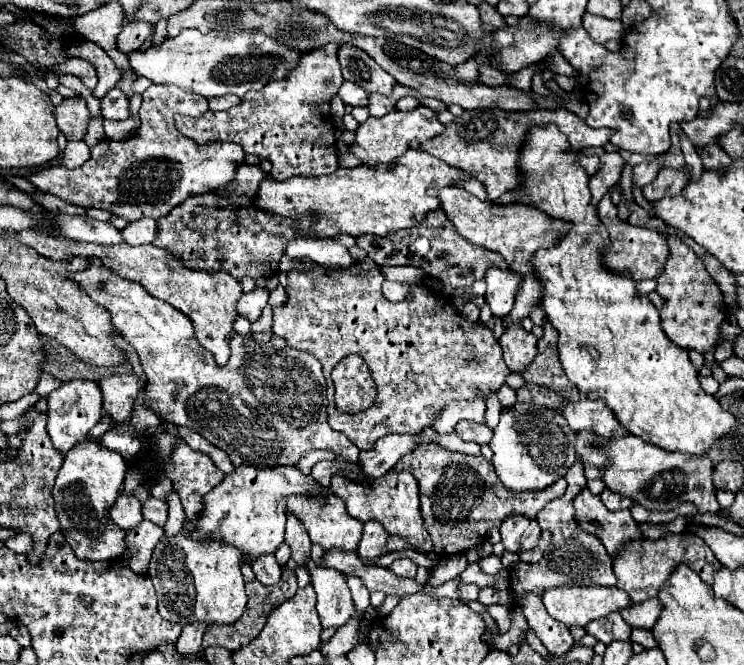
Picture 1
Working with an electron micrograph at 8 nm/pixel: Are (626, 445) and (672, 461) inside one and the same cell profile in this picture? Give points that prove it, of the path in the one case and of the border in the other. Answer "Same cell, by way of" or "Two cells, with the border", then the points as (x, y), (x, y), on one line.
Same cell, by way of (631, 463)

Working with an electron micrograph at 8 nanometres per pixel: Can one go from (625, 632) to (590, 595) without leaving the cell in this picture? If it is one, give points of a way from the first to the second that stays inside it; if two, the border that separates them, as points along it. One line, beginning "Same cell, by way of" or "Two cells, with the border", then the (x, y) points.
Two cells, with the border (585, 627), (587, 626), (587, 624), (592, 623), (593, 620), (601, 619), (603, 616), (612, 615), (613, 612), (620, 612)

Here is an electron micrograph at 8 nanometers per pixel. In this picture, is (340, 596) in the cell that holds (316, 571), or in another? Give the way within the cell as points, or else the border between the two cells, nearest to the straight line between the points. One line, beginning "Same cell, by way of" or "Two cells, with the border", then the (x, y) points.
Same cell, by way of (327, 586)

